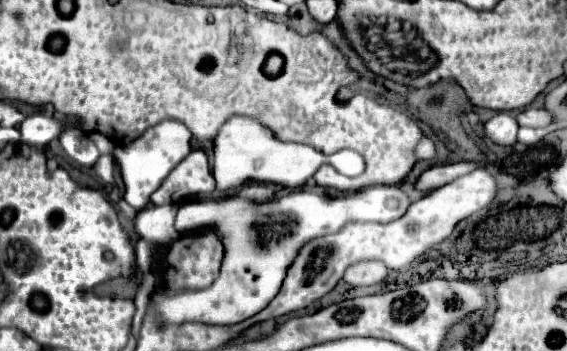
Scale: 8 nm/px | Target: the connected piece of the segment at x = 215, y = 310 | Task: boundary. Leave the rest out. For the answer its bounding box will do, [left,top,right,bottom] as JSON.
[152,186,410,324]

